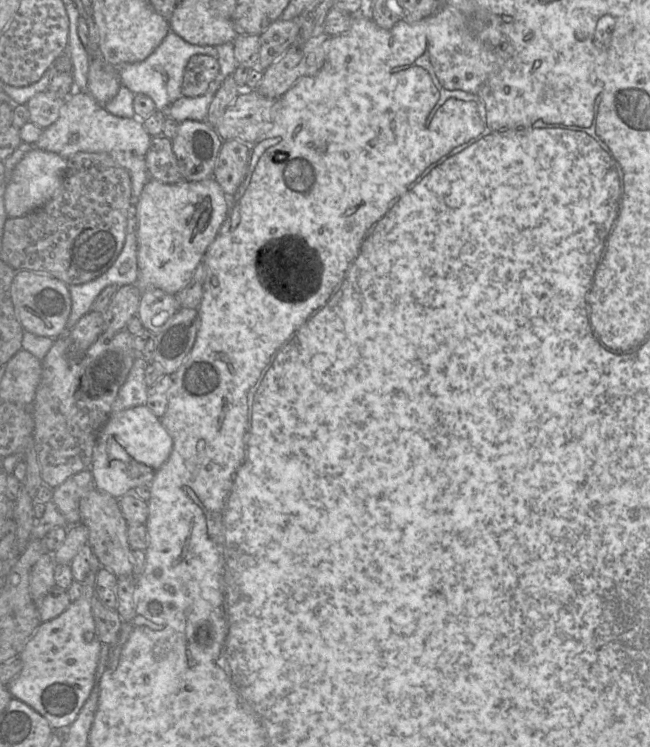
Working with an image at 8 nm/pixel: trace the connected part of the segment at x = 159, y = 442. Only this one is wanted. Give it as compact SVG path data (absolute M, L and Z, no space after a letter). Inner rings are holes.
M146 405L112 413L100 430L93 450L90 471L94 486L119 499L139 485L151 485L172 450L173 440L161 418Z

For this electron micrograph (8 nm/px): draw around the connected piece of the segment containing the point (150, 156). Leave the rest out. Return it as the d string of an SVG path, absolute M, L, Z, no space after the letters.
M163 134L153 136L146 154L146 166L150 179L167 184L185 180L173 152L172 139Z

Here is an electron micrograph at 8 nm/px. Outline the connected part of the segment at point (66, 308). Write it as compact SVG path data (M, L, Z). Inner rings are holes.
M17 270L10 293L15 314L23 330L52 339L65 330L71 310L71 298L68 285L64 282L33 270Z

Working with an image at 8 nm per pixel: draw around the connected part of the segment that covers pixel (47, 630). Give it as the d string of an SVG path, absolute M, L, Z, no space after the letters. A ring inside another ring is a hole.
M90 571L85 580L81 582L84 593L79 599L72 601L57 617L47 622L41 622L18 655L22 662L20 673L6 685L12 697L25 702L45 717L55 731L66 731L74 722L81 707L89 697L94 684L95 671L102 646L97 636L91 610L91 599L96 596L96 573Z

